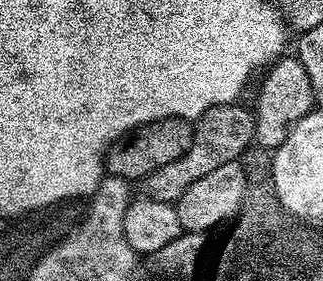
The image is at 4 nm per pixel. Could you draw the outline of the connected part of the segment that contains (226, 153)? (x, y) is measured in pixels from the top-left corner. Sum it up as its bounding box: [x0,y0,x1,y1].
[146,102,256,202]

